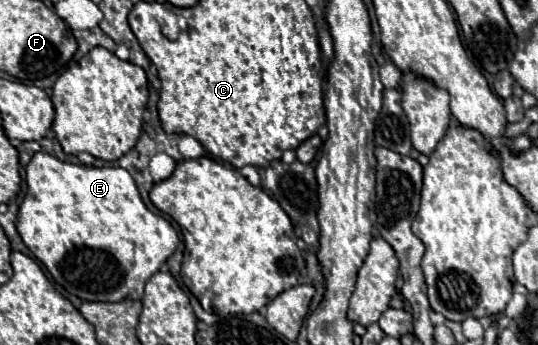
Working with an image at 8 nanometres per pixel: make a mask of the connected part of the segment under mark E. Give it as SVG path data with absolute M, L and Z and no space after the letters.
M38 151L26 165L26 185L28 189L18 209L16 229L24 245L46 265L52 279L84 301L142 299L146 281L176 249L178 233L164 217L146 209L132 175L122 167L74 165L46 151Z

